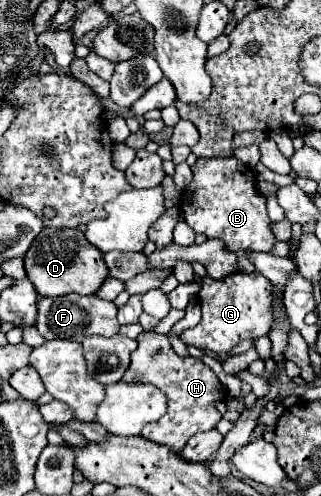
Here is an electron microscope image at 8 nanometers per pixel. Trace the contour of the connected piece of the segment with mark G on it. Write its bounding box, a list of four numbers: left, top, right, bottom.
[180,271,272,353]

